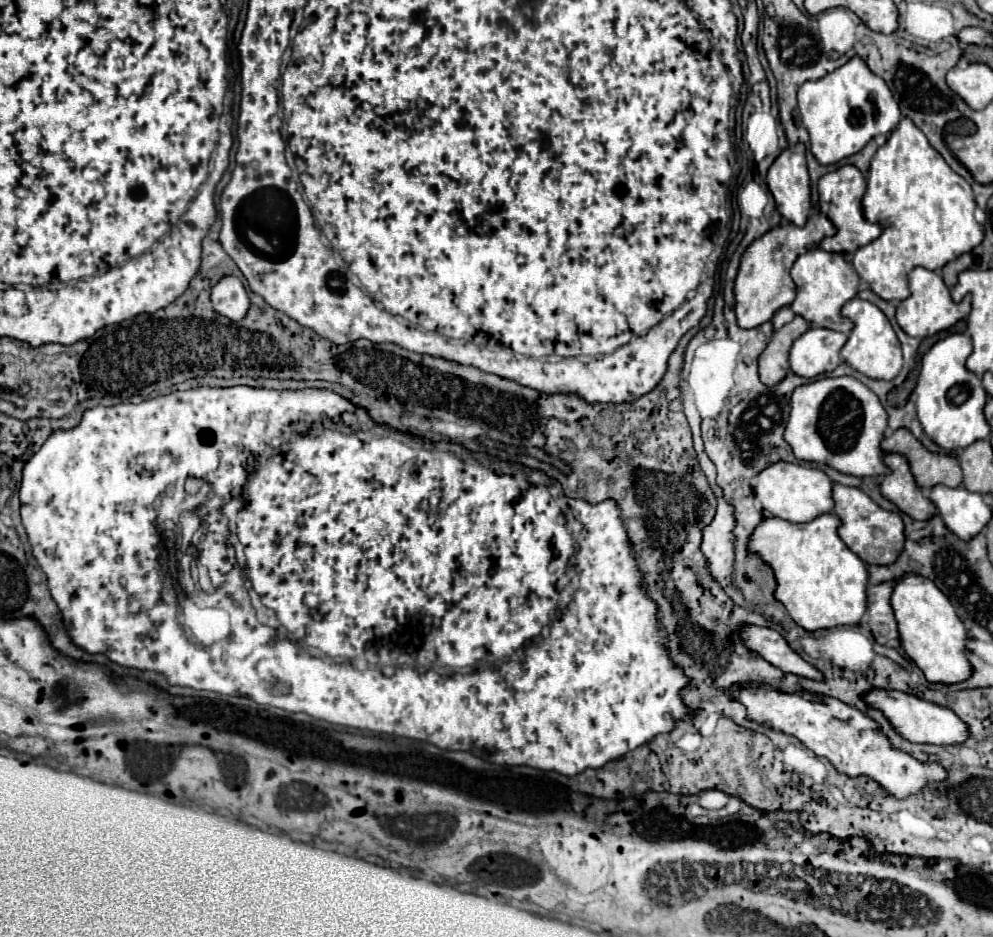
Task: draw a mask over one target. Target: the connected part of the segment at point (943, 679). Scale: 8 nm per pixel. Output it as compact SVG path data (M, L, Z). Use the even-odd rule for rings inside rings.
M906 575L894 583L892 607L900 627L900 641L908 657L922 669L930 683L960 683L972 677L974 669L968 661L968 631L956 615L948 597L926 577Z

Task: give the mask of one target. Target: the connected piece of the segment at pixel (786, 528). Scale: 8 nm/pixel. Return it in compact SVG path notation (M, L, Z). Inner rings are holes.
M834 513L820 515L808 523L790 523L778 517L764 519L750 537L750 551L772 565L778 589L776 599L784 603L792 621L806 631L858 625L866 613L868 569L838 535L840 519Z

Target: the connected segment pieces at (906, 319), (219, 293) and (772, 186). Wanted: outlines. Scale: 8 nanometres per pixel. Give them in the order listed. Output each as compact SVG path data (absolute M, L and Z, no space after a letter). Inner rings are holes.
M916 267L910 275L910 297L900 301L896 307L896 321L898 325L912 337L928 337L938 331L952 327L956 321L964 319L970 313L970 301L964 299L962 303L954 303L950 297L950 289L944 285L942 277L934 271L924 267Z
M234 275L222 277L210 289L210 301L212 301L214 313L220 317L226 317L230 321L242 321L250 309L248 293L246 293L242 281Z
M802 143L784 149L770 165L765 179L780 215L798 227L806 223L812 208L804 151Z

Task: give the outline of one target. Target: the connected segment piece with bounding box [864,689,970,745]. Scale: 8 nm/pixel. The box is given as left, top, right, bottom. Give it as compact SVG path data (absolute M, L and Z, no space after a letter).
M872 689L870 693L864 695L864 701L868 705L880 709L888 717L888 721L894 725L894 729L908 741L932 743L932 745L958 745L970 737L966 723L962 723L962 719L958 719L958 715L954 715L954 711L950 711L948 707L940 707L936 703L924 701L920 697L914 697L914 695L908 695L902 691Z

